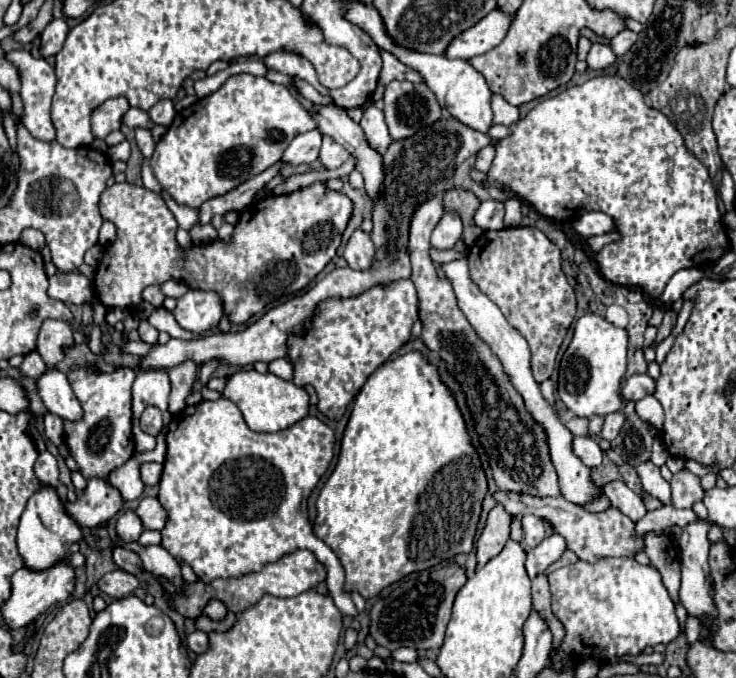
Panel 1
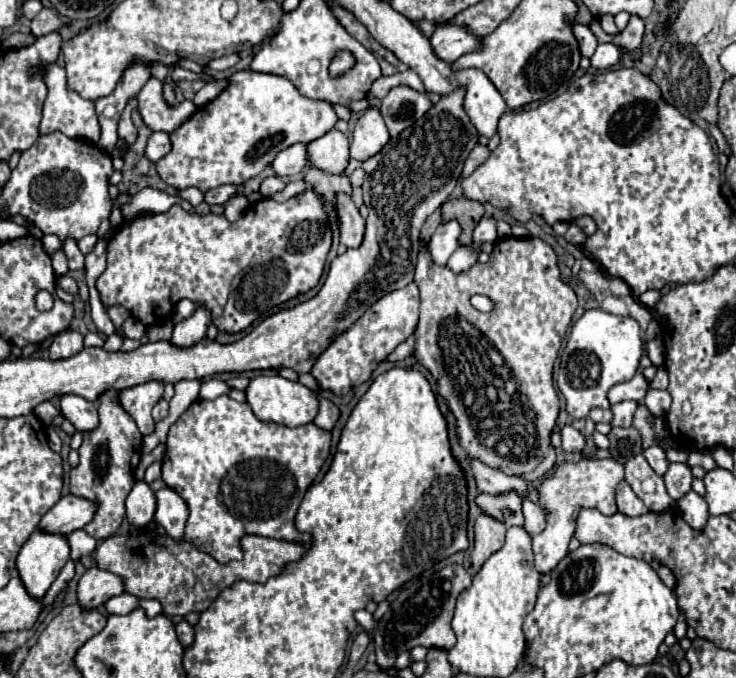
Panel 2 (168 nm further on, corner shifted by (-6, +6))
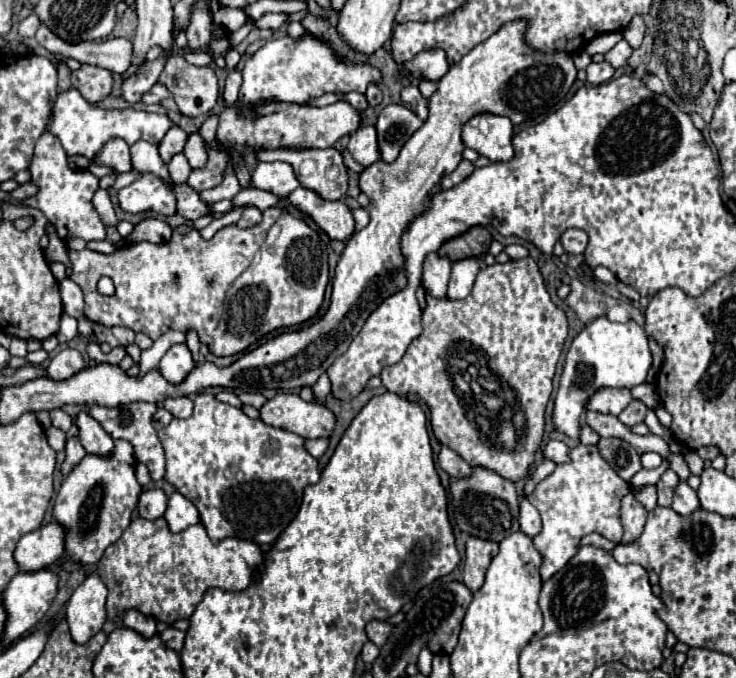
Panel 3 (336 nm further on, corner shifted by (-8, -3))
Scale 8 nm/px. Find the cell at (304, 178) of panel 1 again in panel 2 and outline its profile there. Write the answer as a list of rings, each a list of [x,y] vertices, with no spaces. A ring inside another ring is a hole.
[[[370,107],[356,123],[350,157],[358,161],[366,161],[382,151],[382,147],[390,141],[390,133],[386,123],[382,121],[382,113],[376,107]]]

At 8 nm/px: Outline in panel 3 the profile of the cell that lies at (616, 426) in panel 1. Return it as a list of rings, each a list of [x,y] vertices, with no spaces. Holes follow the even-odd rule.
[[[632,400],[632,402],[620,412],[618,418],[620,418],[620,422],[626,424],[628,428],[634,426],[634,424],[644,422],[644,418],[646,418],[646,406],[644,406],[644,402],[640,402],[640,400]]]

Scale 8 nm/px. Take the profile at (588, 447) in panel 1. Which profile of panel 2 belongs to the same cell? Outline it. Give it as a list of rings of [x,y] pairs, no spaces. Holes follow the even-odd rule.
[[[564,425],[562,427],[562,449],[582,453],[584,447],[586,447],[586,435],[582,431],[574,429],[572,425]]]

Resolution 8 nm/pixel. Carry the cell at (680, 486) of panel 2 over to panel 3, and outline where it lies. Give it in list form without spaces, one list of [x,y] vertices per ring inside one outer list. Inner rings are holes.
[[[670,468],[660,476],[660,480],[656,484],[656,488],[658,488],[658,504],[660,506],[670,506],[672,504],[672,496],[674,496],[674,488],[676,488],[678,480],[680,478]]]

